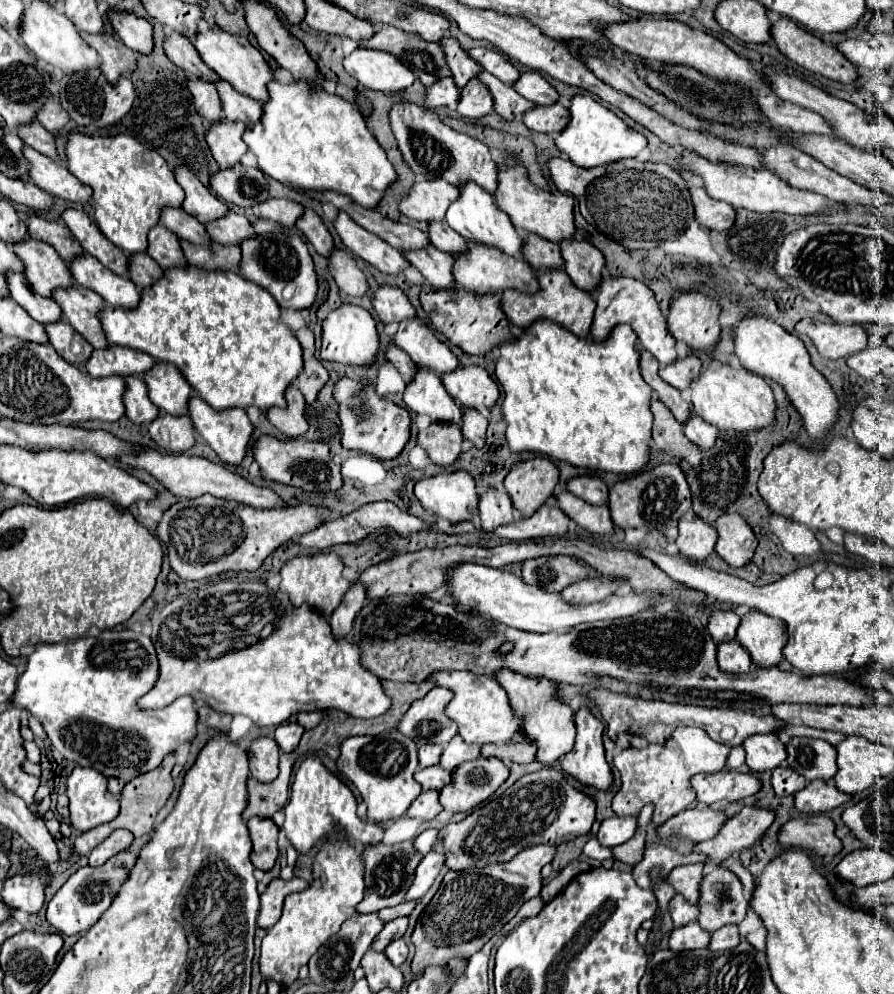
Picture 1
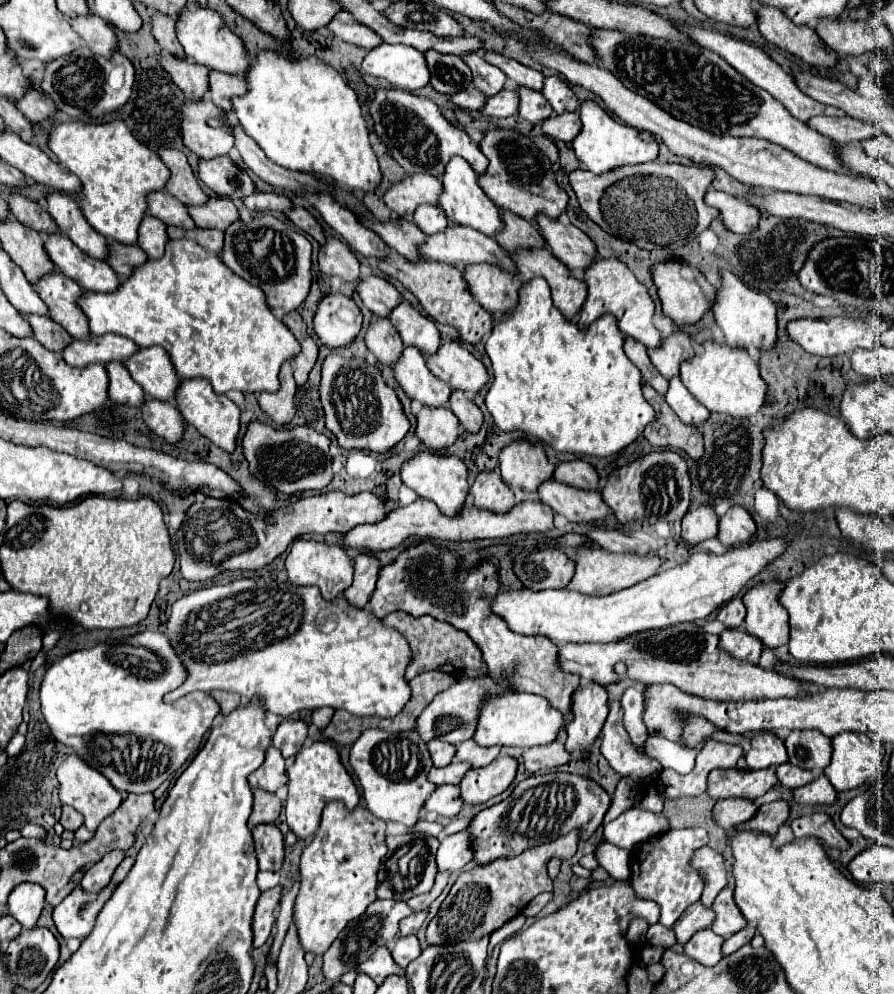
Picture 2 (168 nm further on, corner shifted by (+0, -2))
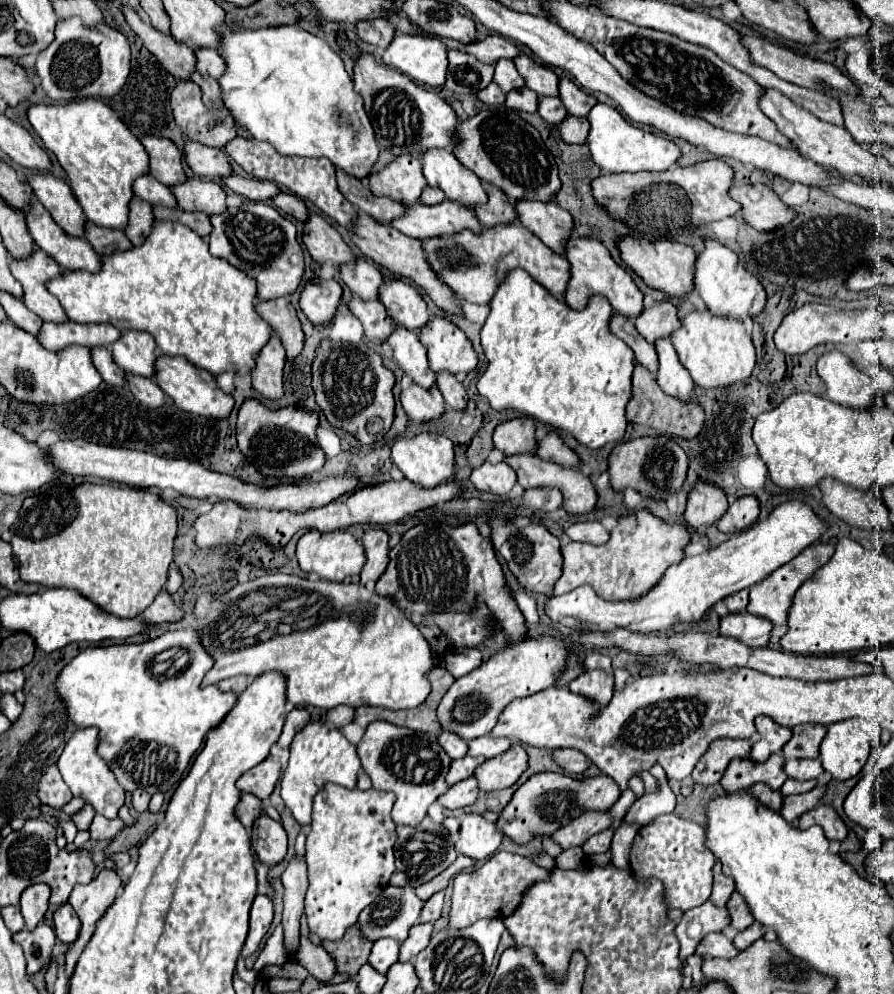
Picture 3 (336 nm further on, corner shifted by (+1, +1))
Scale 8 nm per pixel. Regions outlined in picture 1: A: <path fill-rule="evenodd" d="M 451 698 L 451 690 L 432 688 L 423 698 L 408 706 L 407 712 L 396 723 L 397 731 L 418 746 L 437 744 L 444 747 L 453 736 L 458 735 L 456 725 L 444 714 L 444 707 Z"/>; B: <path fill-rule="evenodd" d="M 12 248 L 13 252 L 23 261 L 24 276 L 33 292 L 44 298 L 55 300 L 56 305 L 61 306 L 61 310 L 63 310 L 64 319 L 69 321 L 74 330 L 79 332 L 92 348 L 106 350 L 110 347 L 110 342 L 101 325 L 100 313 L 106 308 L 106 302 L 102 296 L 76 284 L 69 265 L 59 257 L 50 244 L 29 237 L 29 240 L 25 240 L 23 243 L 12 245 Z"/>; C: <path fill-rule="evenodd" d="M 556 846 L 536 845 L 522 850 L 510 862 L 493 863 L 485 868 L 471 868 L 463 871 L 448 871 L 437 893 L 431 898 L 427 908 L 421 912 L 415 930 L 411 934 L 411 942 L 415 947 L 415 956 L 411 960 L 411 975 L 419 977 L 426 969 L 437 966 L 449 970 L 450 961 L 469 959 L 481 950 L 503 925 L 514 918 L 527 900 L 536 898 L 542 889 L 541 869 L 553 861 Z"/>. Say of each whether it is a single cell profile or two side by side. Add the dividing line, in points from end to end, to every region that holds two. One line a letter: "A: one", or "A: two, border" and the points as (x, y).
A: one
B: two, border (74, 282), (67, 288), (56, 289), (52, 293), (52, 297)
C: one

